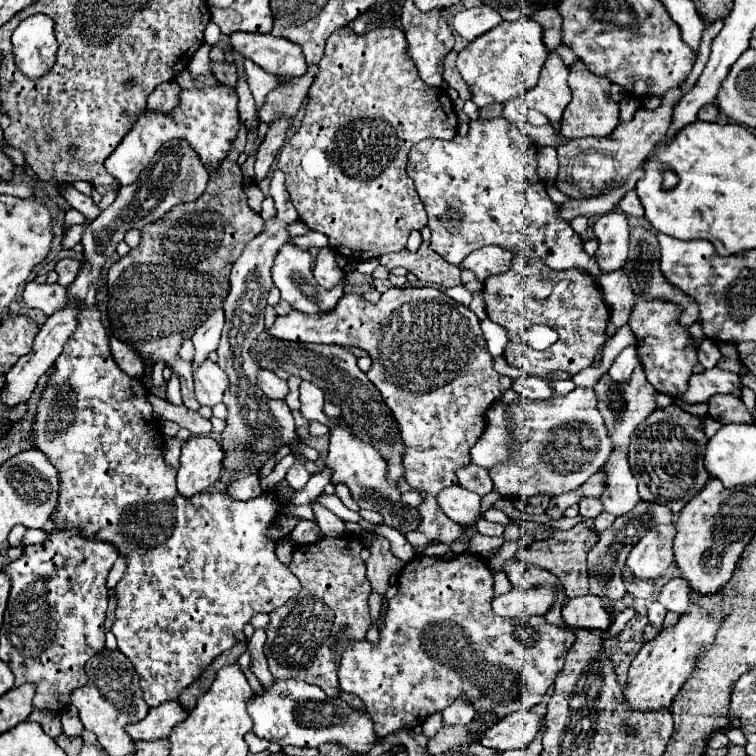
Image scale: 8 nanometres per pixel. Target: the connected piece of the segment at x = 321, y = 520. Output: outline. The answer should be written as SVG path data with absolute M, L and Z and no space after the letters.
M314 498L310 502L312 512L314 512L314 522L320 526L324 536L342 536L344 534L344 520L340 520L334 512L330 512L326 506L322 506L318 502L318 498Z

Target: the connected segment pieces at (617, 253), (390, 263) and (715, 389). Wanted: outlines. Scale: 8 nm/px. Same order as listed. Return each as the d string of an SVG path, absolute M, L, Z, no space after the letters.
M608 212L594 224L594 232L600 242L596 252L600 272L614 272L622 268L630 244L628 218L622 212Z
M422 242L422 246L416 252L402 250L398 254L384 254L380 258L382 266L386 268L396 268L404 266L408 272L412 272L420 282L434 282L438 286L458 286L462 284L460 280L460 268L454 264L448 264L440 254L436 254L430 248L430 242Z
M710 368L702 374L692 374L688 390L682 398L688 404L696 404L696 402L706 402L714 394L732 394L740 388L742 388L740 374L720 368Z

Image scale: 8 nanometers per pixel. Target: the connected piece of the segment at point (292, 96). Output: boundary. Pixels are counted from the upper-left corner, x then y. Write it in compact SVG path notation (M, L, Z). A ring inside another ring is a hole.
M316 66L310 68L308 74L296 78L290 82L290 88L284 88L284 86L278 86L276 90L272 90L264 102L264 106L258 110L258 116L262 122L268 122L270 116L276 116L274 112L276 110L286 110L288 116L296 116L300 106L304 104L306 100L306 94L308 94L308 88L312 84L316 76Z

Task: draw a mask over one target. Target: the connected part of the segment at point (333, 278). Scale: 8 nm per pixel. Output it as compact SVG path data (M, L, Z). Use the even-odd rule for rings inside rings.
M322 248L314 260L314 278L322 288L334 288L334 286L344 286L344 270L336 268L334 254L330 248Z

